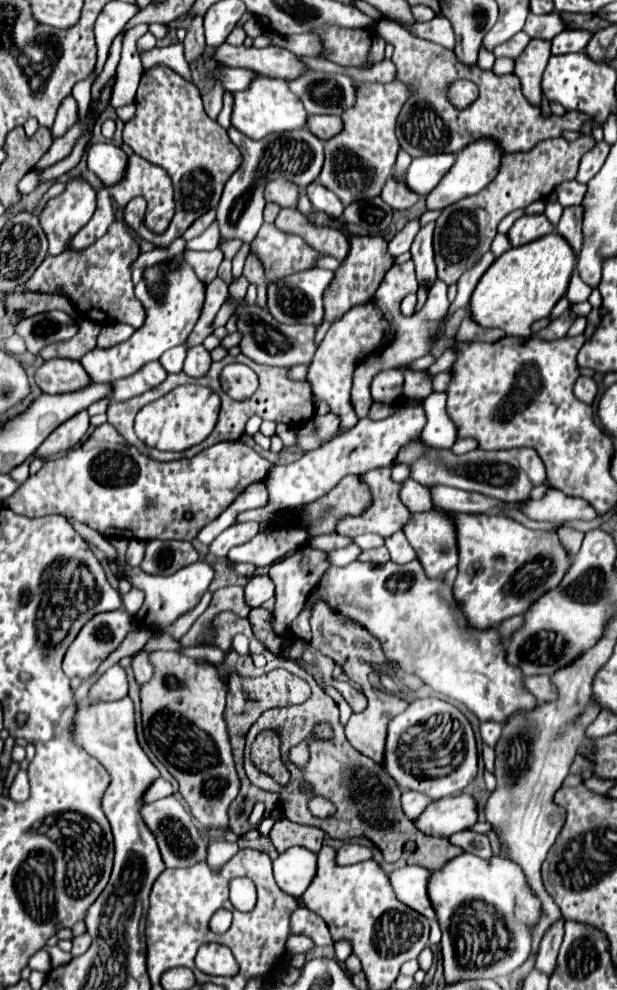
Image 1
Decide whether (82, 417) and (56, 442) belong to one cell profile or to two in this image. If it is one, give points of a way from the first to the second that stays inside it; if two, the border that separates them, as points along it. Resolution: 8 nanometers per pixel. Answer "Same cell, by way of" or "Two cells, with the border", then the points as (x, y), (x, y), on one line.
Same cell, by way of (67, 428)

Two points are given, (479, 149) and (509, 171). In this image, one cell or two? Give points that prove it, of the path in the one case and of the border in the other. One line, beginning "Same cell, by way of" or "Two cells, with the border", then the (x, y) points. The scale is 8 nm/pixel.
Two cells, with the border (441, 211), (455, 204), (458, 200), (462, 200), (462, 198), (478, 194), (478, 192), (481, 192), (488, 186), (498, 175), (502, 156), (505, 153)

